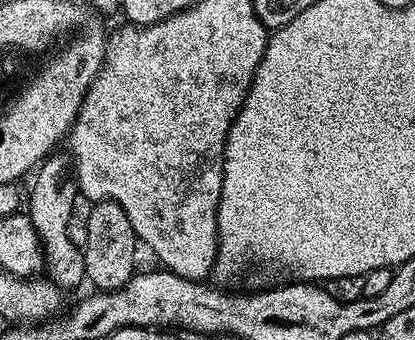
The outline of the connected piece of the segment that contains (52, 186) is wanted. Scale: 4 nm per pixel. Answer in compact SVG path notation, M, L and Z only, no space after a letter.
M60 153L52 154L50 157L43 160L41 166L34 172L33 178L35 180L31 183L31 191L29 187L29 194L26 196L25 199L25 211L26 214L30 215L31 220L33 221L33 225L37 229L37 233L39 234L39 241L43 244L43 261L45 264L45 275L50 282L54 283L56 287L60 289L68 289L67 287L75 287L80 282L81 284L87 278L87 270L85 269L85 261L83 260L83 253L80 247L80 244L77 242L74 243L71 240L71 214L75 211L75 195L77 199L77 179L76 176L73 174L73 163L70 158L66 154L59 155Z

